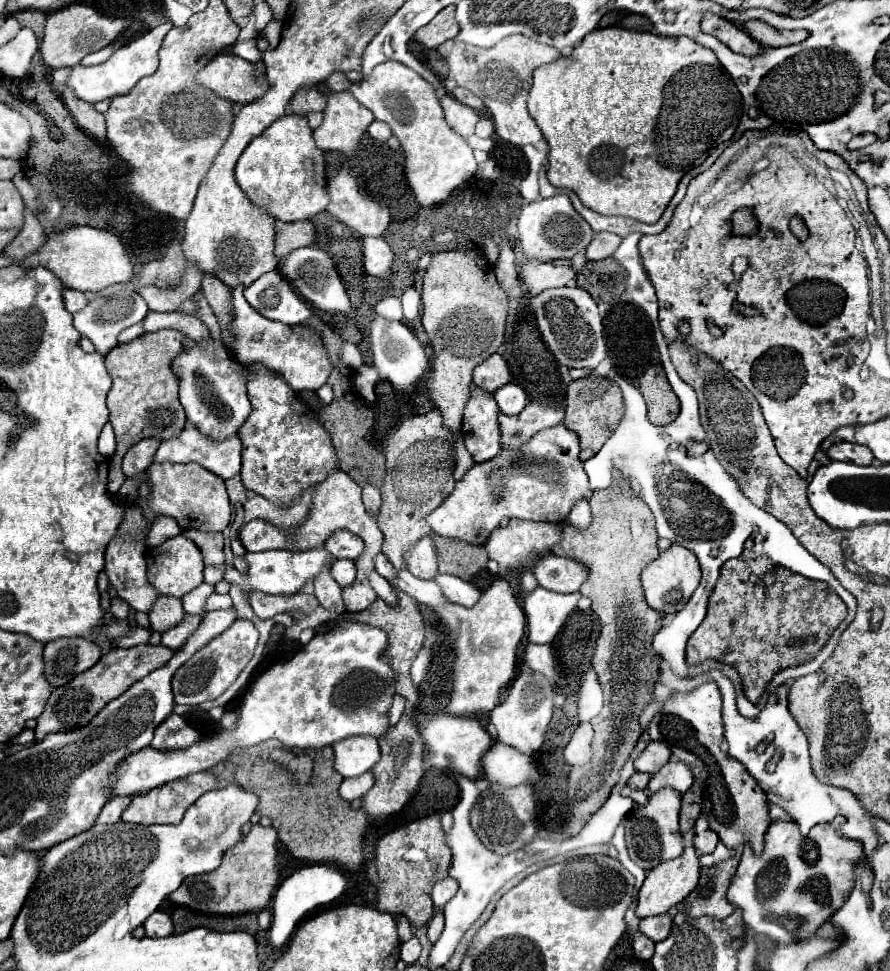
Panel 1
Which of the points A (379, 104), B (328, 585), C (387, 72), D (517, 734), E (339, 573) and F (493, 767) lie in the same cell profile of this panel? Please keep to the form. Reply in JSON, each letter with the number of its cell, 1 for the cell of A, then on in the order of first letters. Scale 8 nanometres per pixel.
{"A":1,"B":2,"C":1,"D":3,"E":4,"F":5}

